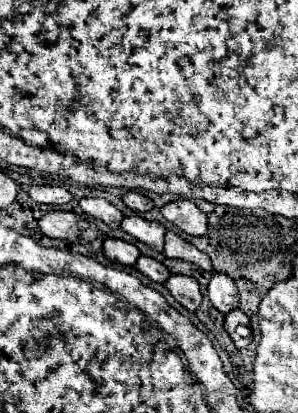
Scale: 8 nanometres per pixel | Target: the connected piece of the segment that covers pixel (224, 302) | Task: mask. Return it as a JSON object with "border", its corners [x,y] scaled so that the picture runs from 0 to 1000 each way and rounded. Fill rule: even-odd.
{"border":[[[728,659],[715,663],[715,673],[695,692],[695,717],[701,717],[708,736],[748,760],[762,760],[802,741],[795,697],[789,697],[782,678],[755,663],[728,663]]]}

